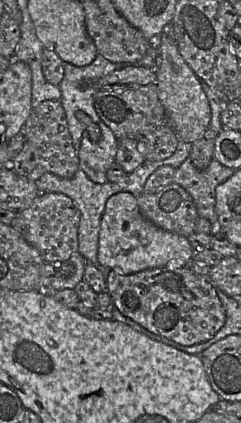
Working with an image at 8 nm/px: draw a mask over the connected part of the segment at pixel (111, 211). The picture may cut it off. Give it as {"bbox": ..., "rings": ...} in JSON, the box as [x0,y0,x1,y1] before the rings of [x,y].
{"bbox":[99,192,193,274],"rings":[[[119,192],[107,200],[99,231],[99,264],[119,274],[133,274],[152,268],[185,267],[192,255],[193,248],[186,237],[163,230],[142,216],[133,194]]]}

